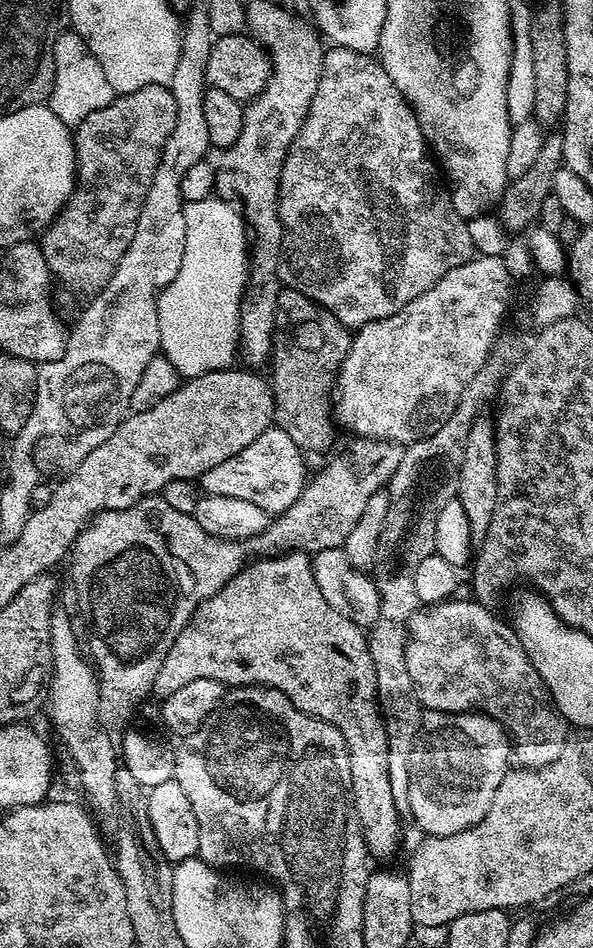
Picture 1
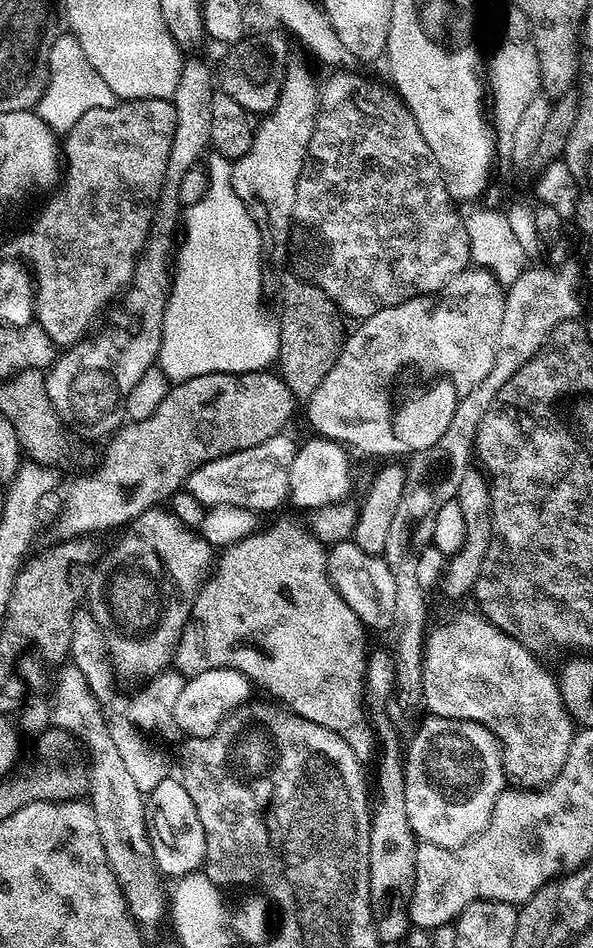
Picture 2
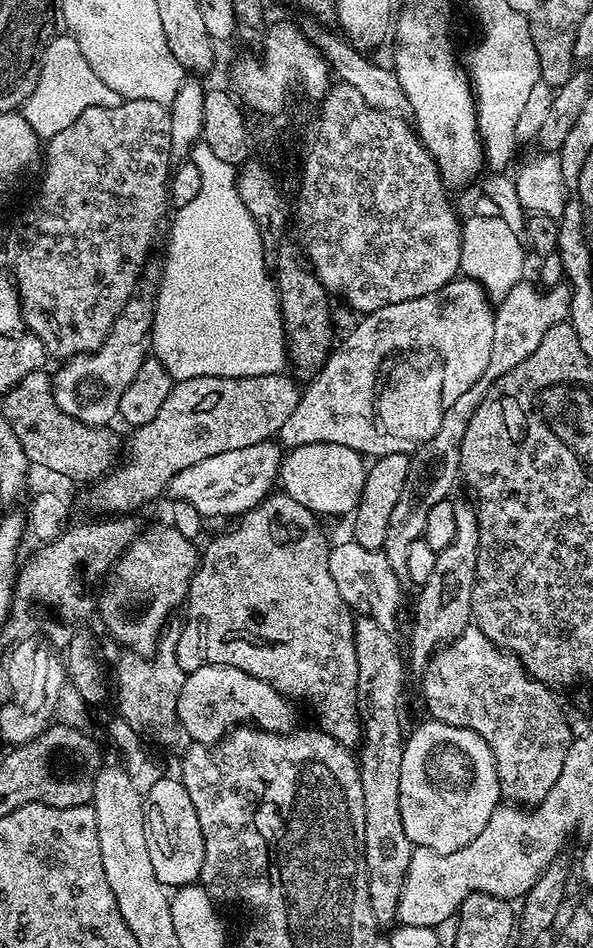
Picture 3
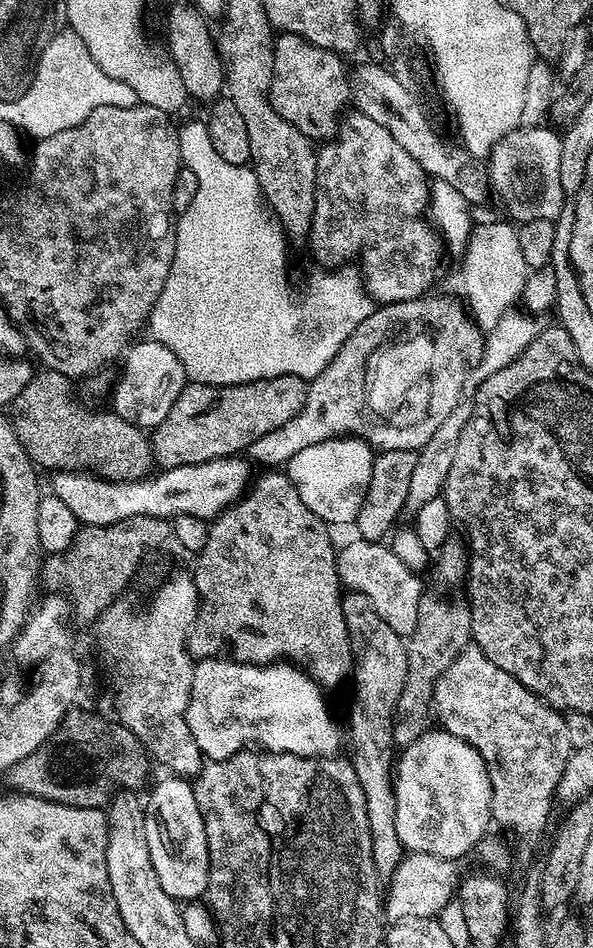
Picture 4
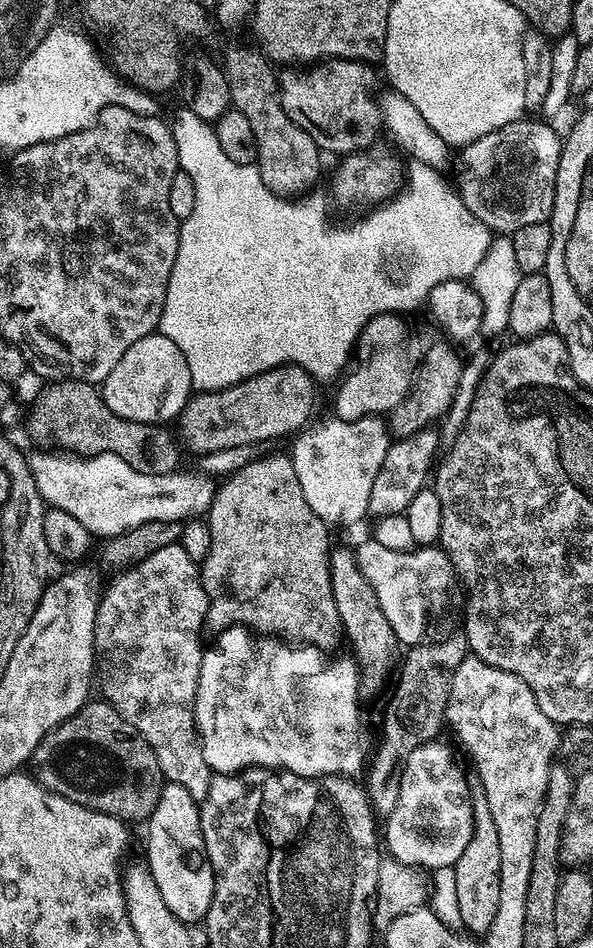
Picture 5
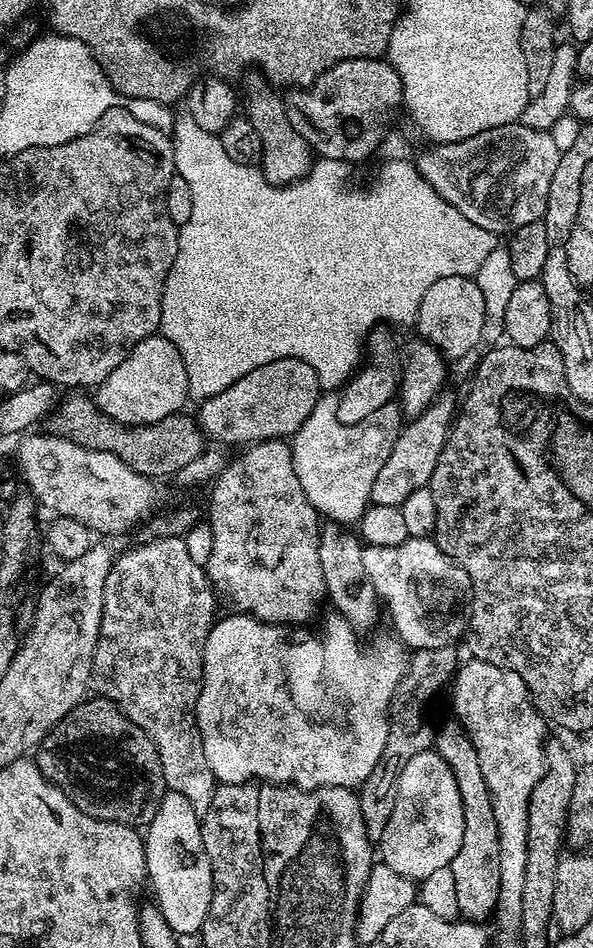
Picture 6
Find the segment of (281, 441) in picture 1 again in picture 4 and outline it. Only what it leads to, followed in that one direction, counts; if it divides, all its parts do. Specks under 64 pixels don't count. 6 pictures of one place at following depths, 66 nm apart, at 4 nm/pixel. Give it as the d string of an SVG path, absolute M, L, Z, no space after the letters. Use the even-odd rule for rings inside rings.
M232 456L223 460L165 468L159 473L161 476L153 475L143 480L113 482L99 474L52 472L50 492L60 498L70 508L73 518L84 526L106 526L135 516L197 516L211 521L236 503L241 493L249 487L248 468L250 464L247 459Z

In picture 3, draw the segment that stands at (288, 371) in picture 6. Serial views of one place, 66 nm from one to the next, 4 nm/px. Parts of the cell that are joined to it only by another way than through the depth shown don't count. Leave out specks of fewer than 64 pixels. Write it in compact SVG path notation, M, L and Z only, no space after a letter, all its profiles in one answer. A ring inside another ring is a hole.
M277 374L275 376L247 376L246 378L214 378L207 376L206 378L190 378L189 380L175 381L170 390L170 394L166 394L166 402L162 402L162 410L158 410L158 414L154 414L154 418L150 422L141 424L131 429L132 437L126 440L126 455L120 463L113 467L107 476L101 476L99 480L91 485L92 488L92 504L97 508L100 514L132 514L143 504L148 504L151 500L156 500L161 495L167 493L169 482L178 475L182 470L186 470L190 466L195 466L197 462L203 462L205 458L214 458L214 454L226 454L226 450L242 450L246 446L254 446L255 444L263 444L271 441L273 437L280 433L282 426L286 420L290 418L290 414L295 412L295 407L300 402L301 389L296 389L294 381L288 377L288 374Z

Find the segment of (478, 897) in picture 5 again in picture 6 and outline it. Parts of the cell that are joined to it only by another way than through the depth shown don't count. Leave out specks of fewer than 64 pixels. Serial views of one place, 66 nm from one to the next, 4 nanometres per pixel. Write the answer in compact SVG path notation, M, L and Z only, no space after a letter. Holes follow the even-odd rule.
M458 722L440 724L434 741L434 750L450 766L458 782L458 794L462 794L464 829L462 846L454 854L450 865L454 874L455 893L458 898L458 912L465 920L487 921L488 915L496 912L498 890L500 889L500 847L498 846L498 822L494 822L494 806L486 778L482 778L482 766L478 754Z

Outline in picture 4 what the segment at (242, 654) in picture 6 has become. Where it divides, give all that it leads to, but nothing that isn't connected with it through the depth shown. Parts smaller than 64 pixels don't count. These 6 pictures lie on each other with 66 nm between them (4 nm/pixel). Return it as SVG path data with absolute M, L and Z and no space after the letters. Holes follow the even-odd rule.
M209 658L199 661L192 669L192 689L188 699L188 709L186 710L186 722L190 726L190 734L194 734L194 742L198 742L201 756L209 761L228 760L234 754L248 749L263 750L265 752L288 752L291 756L311 756L313 758L332 758L337 755L340 748L340 736L342 740L342 728L336 725L336 720L332 717L332 712L328 709L328 704L324 701L325 689L321 688L303 667L292 662L273 662L267 664L246 664L235 658Z

